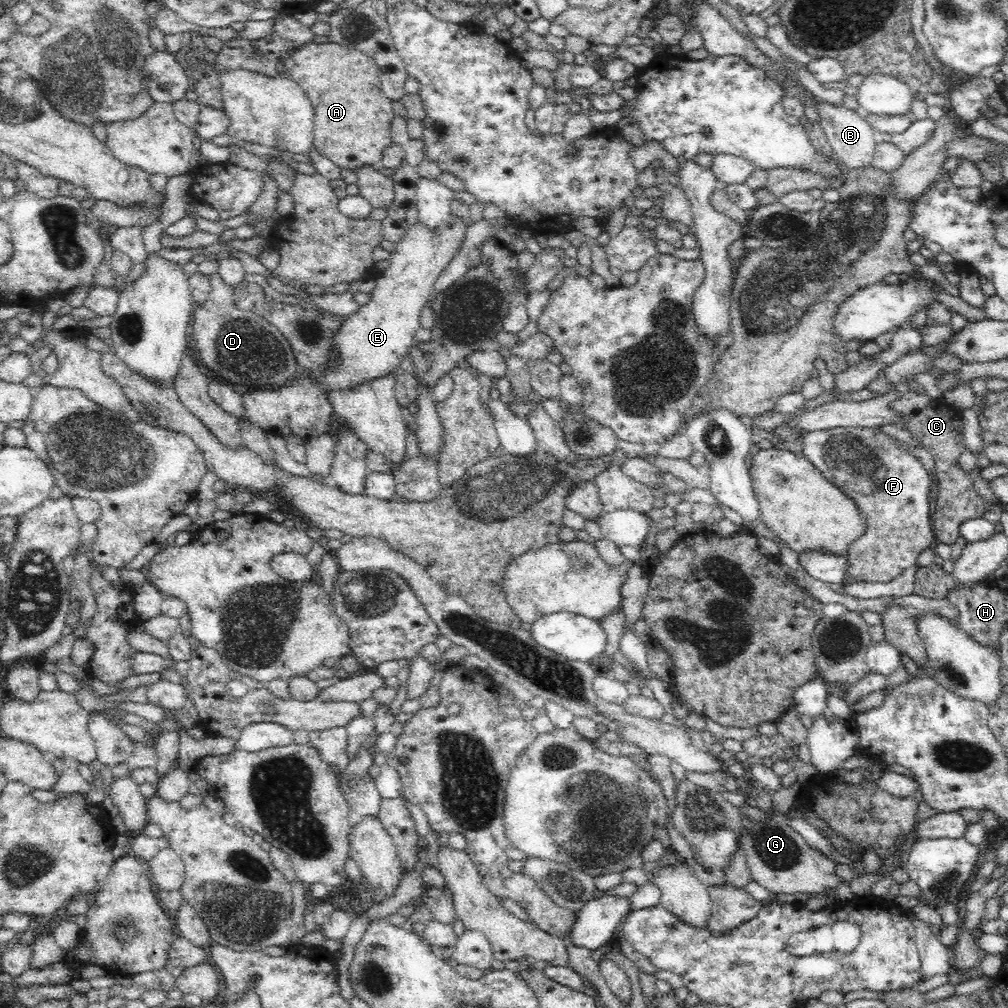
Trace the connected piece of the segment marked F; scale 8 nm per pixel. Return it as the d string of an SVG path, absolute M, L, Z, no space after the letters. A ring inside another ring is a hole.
M880 425L870 428L832 427L826 430L808 431L803 435L803 453L805 457L827 478L834 486L851 498L864 517L864 534L848 547L845 558L848 560L846 583L880 582L888 583L897 578L904 570L917 562L920 554L932 548L936 542L934 527L932 527L930 492L936 484L932 472L924 464L906 451L905 444L885 434Z

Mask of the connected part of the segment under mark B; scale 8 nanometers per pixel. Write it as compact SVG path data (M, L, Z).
M816 97L816 109L820 115L820 126L826 134L830 147L834 150L838 163L846 166L847 170L870 166L878 144L878 131L868 120L868 116L860 111L848 110L846 106L831 106L828 102Z

